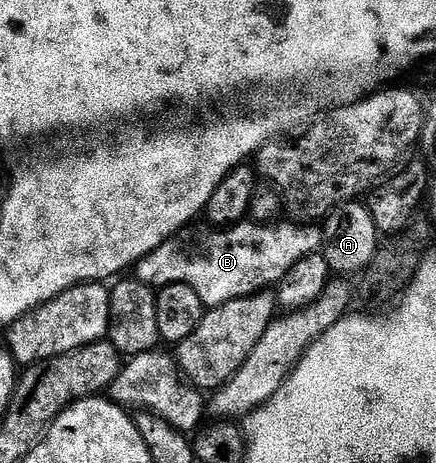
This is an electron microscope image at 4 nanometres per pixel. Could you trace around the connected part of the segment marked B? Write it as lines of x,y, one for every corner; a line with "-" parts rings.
241,223
221,231
208,231
212,233
181,231
136,262
135,280
149,287
188,285
206,307
250,297
275,286
311,253
321,252
324,235
319,228
280,224

